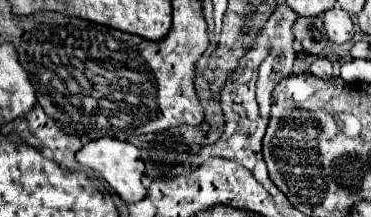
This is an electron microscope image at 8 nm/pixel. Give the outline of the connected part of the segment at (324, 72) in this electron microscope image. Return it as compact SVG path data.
M326 57L316 59L312 63L312 67L310 67L310 73L320 77L320 79L330 79L332 77L332 63L330 63L330 59L326 59Z

